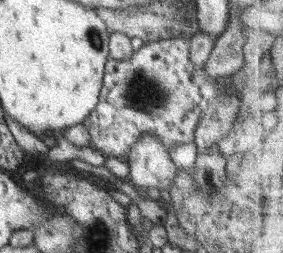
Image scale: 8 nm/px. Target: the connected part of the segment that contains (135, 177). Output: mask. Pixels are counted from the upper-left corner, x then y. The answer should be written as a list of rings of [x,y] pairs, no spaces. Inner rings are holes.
[[[142,134],[128,156],[126,161],[129,164],[130,181],[140,191],[146,191],[147,189],[168,190],[174,183],[178,168],[174,165],[173,159],[169,155],[169,149],[154,134]]]

